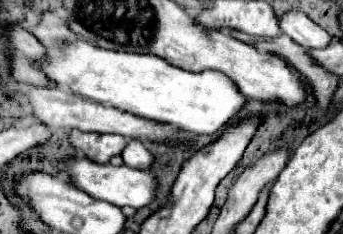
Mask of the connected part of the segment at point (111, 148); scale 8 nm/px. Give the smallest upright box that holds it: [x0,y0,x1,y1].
[70,129,126,163]

